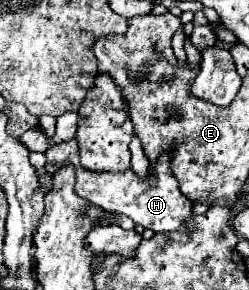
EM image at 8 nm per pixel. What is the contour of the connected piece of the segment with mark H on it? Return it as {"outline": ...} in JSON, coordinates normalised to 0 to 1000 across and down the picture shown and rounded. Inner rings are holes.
{"outline":[[[289,479],[285,490],[213,503],[181,524],[189,538],[189,566],[181,566],[181,593],[197,607],[213,607],[253,566],[261,552],[293,566],[301,579],[301,669],[341,683],[349,697],[406,710],[430,731],[462,731],[462,738],[502,738],[518,745],[542,772],[574,779],[574,786],[606,786],[614,800],[695,800],[719,793],[727,779],[743,779],[743,759],[767,752],[767,697],[719,662],[711,621],[695,614],[695,593],[679,586],[679,559],[695,545],[695,531],[679,531],[671,517],[631,545],[631,566],[614,572],[614,600],[606,586],[590,593],[582,614],[558,614],[534,579],[510,579],[494,593],[365,593],[341,586],[321,566],[321,538],[305,514],[309,486]]]}

